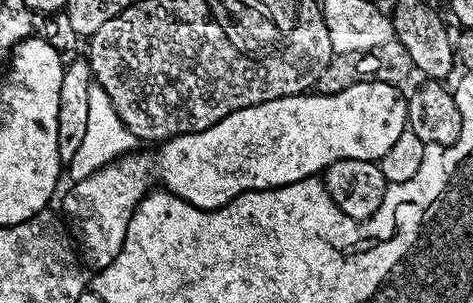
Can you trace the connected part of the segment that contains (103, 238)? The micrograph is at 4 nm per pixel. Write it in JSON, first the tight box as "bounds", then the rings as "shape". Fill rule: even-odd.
{"bounds":[64,151,149,271],"shape":[[[132,151],[119,160],[107,162],[96,173],[75,182],[72,193],[64,197],[64,209],[72,213],[77,231],[84,236],[84,249],[88,252],[86,261],[93,265],[93,270],[99,271],[114,263],[124,246],[132,212],[149,192],[148,157],[138,152]]]}

